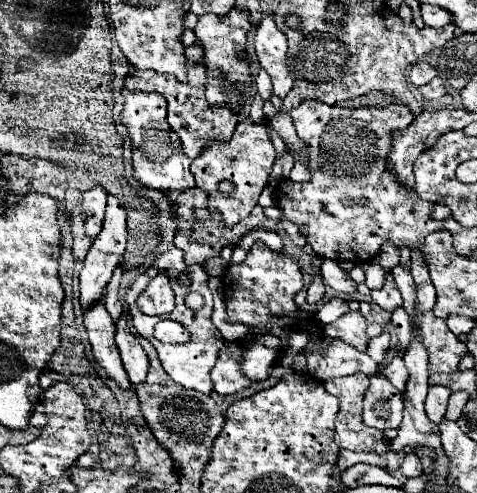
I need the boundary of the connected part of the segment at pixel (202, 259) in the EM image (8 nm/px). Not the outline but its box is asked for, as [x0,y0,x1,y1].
[171,187,267,265]

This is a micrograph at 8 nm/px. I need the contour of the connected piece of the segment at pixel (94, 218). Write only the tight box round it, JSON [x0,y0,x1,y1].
[83,187,107,239]

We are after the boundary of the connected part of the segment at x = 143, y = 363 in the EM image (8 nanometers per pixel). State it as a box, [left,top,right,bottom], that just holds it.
[115,317,149,385]

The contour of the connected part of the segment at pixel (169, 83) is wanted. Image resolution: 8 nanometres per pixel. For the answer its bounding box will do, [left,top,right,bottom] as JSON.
[125,61,239,157]

